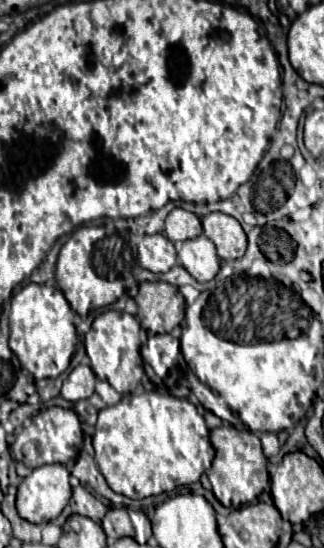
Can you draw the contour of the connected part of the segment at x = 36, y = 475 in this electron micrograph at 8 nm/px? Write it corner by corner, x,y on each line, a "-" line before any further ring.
46,464
34,468
18,488
18,514
34,524
54,520
70,500
70,472
64,464

